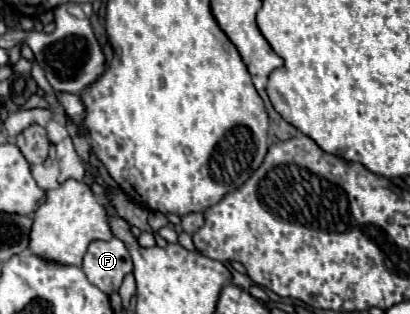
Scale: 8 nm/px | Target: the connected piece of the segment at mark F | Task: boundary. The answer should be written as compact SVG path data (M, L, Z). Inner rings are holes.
M113 237L109 241L91 241L81 269L91 285L111 295L119 289L123 277L133 271L133 263L125 243L119 237Z

